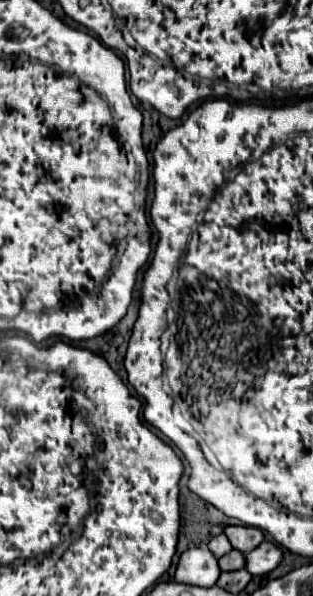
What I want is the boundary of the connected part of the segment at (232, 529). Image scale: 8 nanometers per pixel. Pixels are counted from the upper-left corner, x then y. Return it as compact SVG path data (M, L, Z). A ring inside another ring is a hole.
M229 525L229 527L223 529L223 533L227 535L227 539L233 545L233 549L237 549L241 553L253 551L263 541L263 533L259 529L253 529L253 527Z

